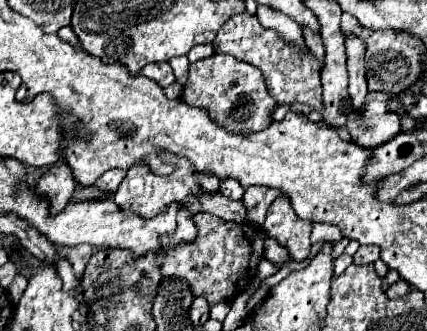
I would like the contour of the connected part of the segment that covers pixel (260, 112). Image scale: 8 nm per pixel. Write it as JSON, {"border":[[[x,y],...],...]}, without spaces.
{"border":[[[219,53],[191,63],[187,83],[183,85],[183,101],[187,105],[207,109],[215,123],[235,133],[253,133],[257,129],[265,129],[271,123],[271,109],[275,107],[273,97],[267,93],[263,73],[257,67]]]}

